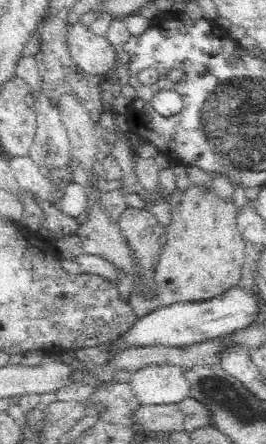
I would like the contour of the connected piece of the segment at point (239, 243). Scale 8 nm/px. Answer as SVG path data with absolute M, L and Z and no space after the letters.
M189 184L185 191L177 190L172 195L170 206L172 218L167 229L167 241L161 248L162 252L155 267L154 281L157 294L151 300L146 301L143 297L131 297L131 306L138 319L143 319L159 307L179 302L201 303L215 299L214 297L219 297L228 289L235 288L241 279L246 240L238 229L238 208L235 207L232 197L221 199L212 188L200 189L197 185Z

